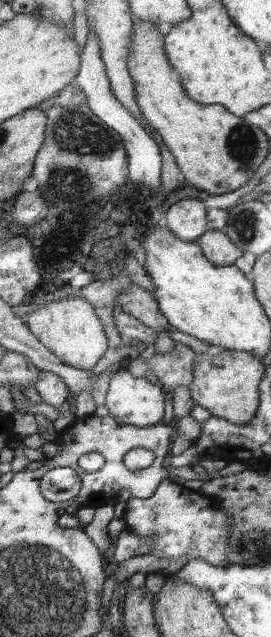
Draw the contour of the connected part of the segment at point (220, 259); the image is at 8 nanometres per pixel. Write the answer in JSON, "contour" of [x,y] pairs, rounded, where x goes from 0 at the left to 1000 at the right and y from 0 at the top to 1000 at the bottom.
{"contour":[[[771,361],[727,381],[742,385],[753,400],[801,416],[852,418],[900,397],[830,364],[808,361]]]}

